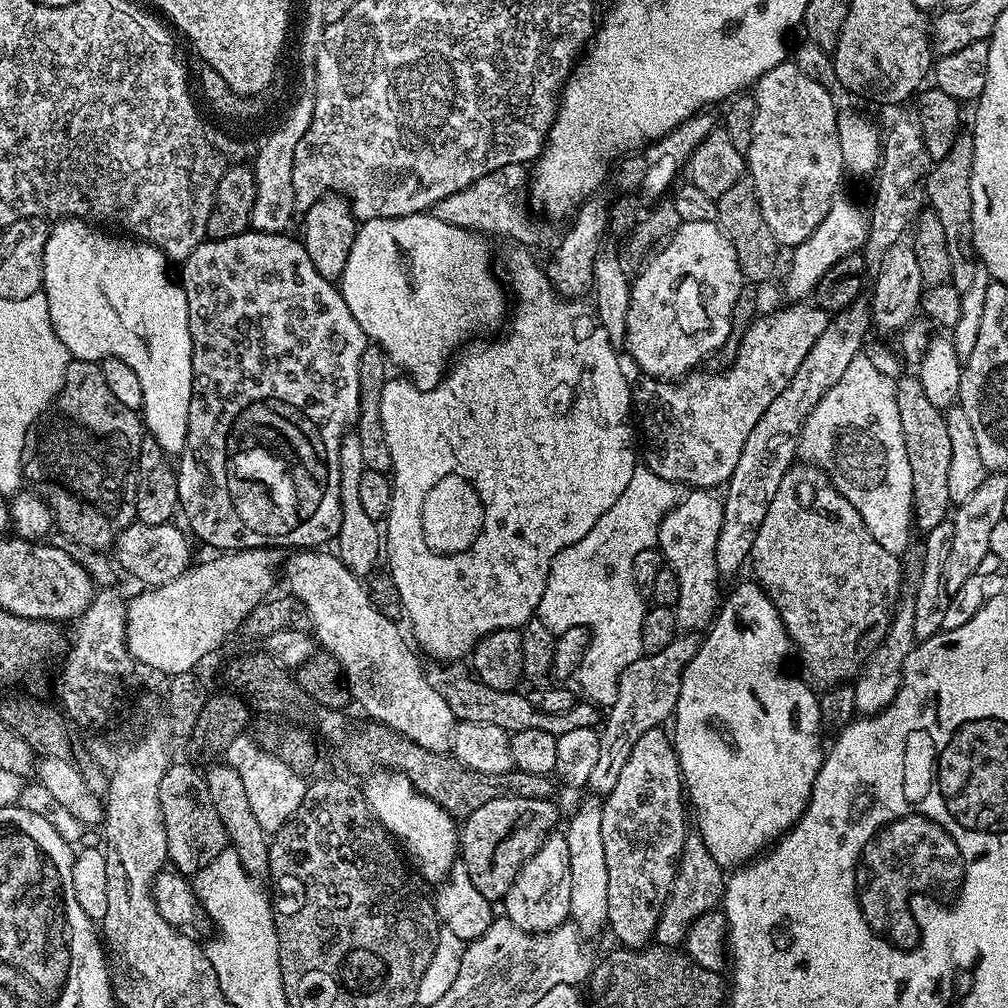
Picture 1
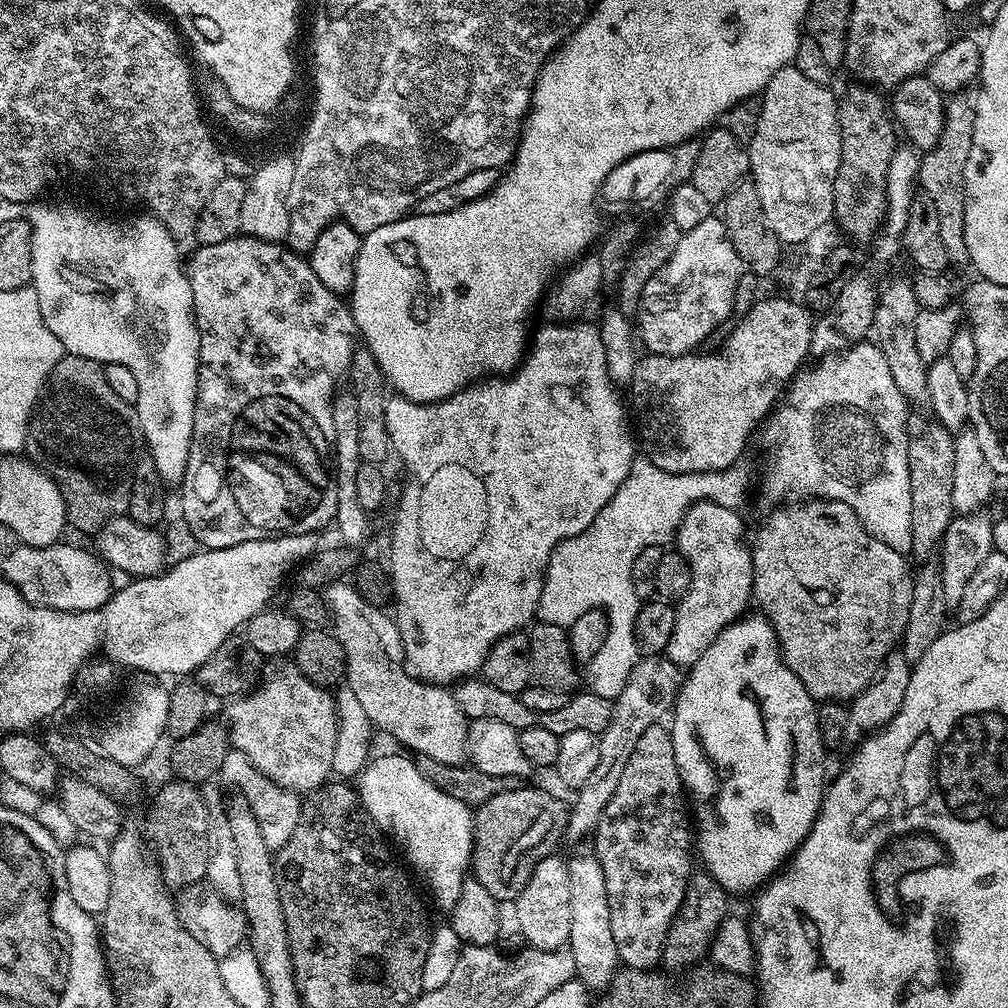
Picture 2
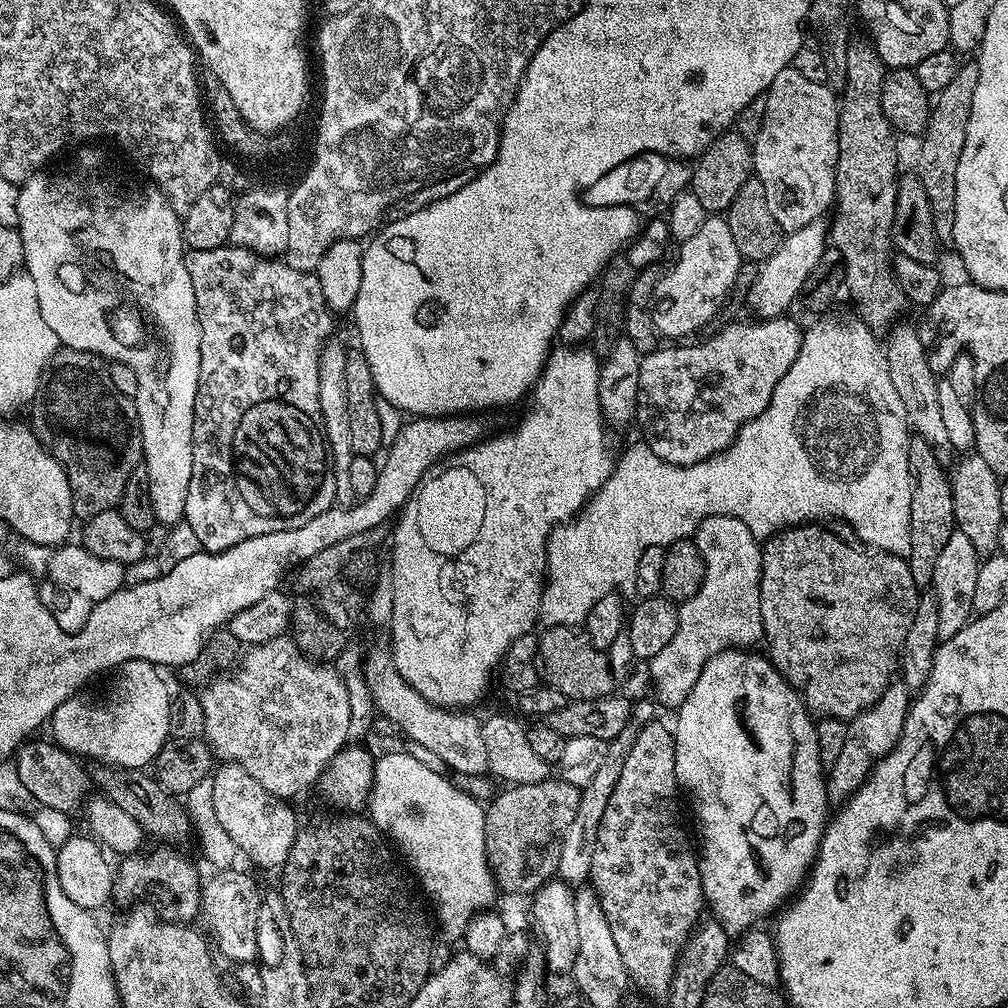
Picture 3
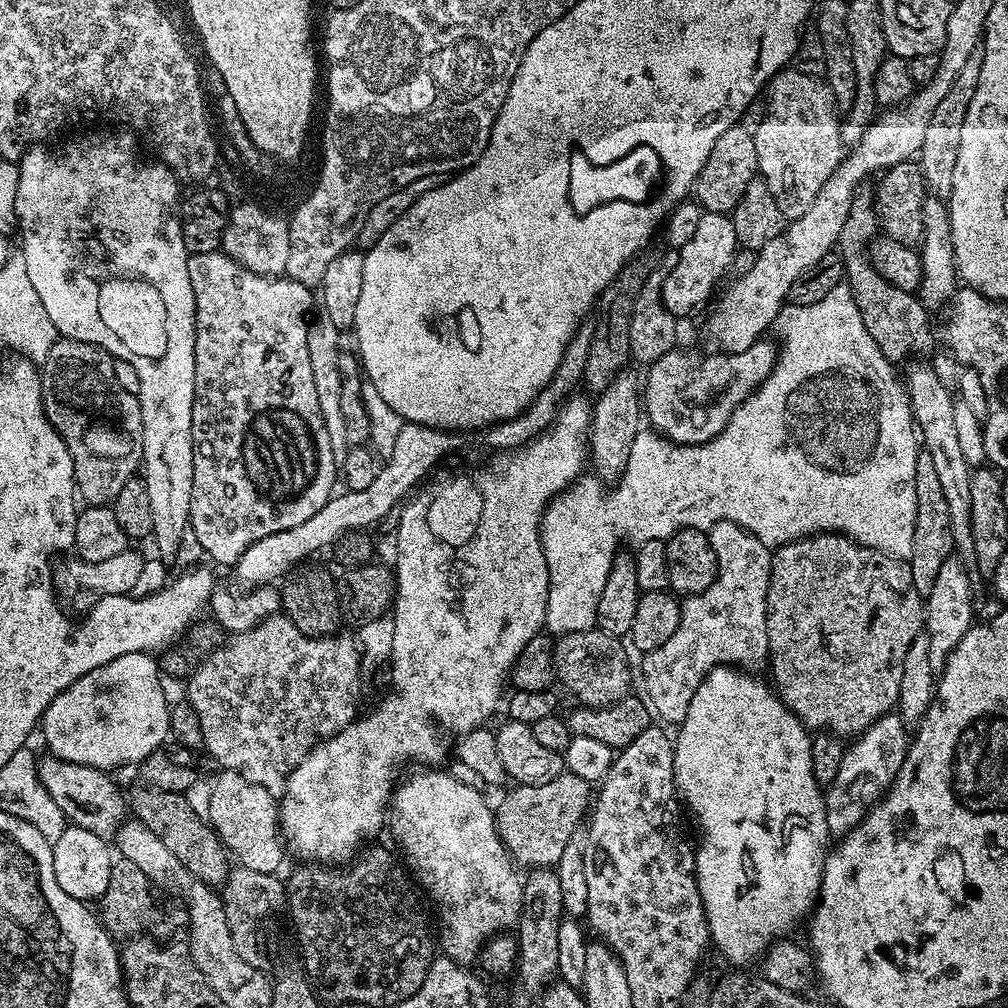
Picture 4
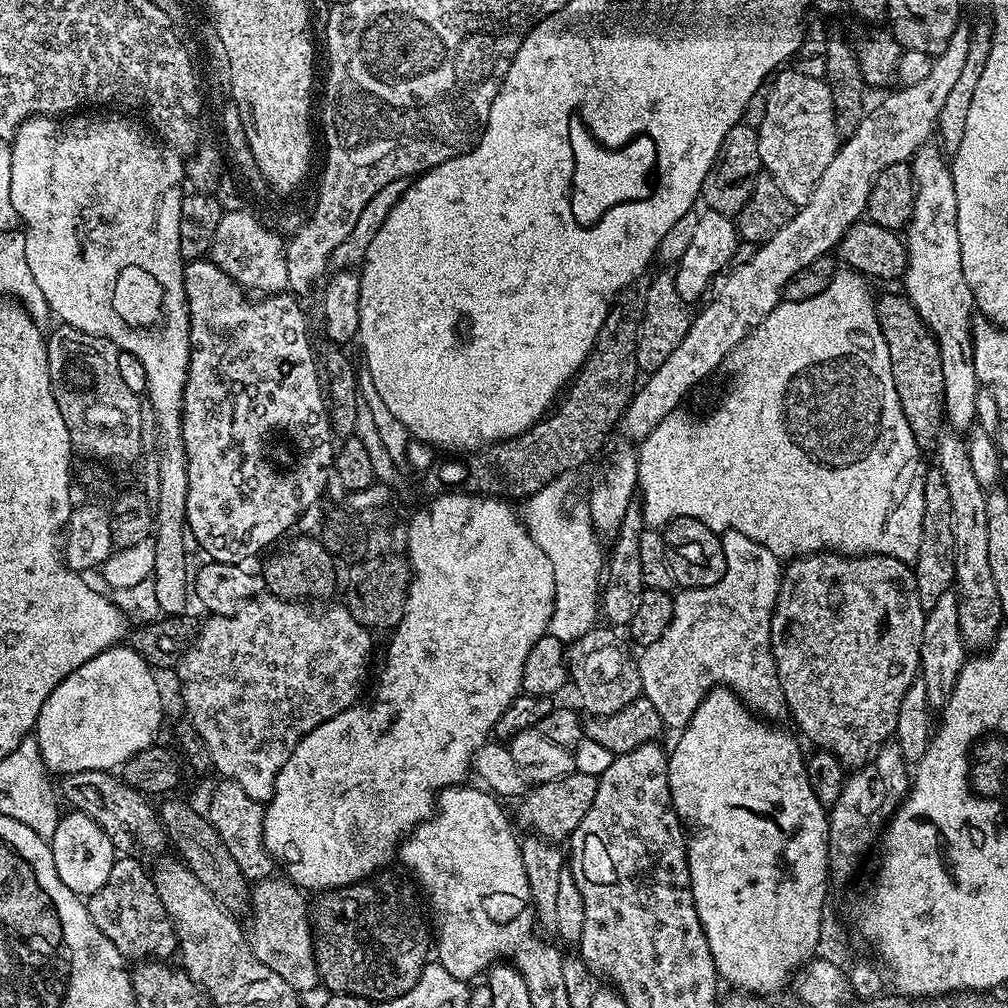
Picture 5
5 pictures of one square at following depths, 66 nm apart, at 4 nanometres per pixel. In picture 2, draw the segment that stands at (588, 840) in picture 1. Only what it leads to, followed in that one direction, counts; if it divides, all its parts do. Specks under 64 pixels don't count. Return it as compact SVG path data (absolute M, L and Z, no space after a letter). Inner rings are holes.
M584 852L581 856L576 856L573 860L567 861L568 873L570 874L570 938L568 939L566 948L572 953L574 962L576 963L576 976L585 984L589 990L603 990L607 988L608 983L612 981L612 977L618 971L618 957L616 954L616 947L614 946L614 930L610 930L610 902L606 898L606 874L602 874L602 866L598 862L598 858L591 852Z

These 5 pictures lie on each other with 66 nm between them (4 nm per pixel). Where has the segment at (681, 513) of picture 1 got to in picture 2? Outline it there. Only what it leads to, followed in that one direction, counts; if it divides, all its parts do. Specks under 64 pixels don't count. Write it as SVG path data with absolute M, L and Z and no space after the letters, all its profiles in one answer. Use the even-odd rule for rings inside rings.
M703 500L690 506L675 534L675 547L686 558L692 571L690 586L675 605L674 634L666 653L666 659L677 669L687 670L696 664L718 634L749 611L753 599L752 553L746 540L744 544L744 524L740 514L737 509Z

